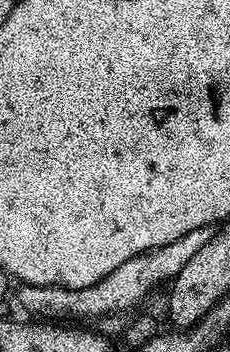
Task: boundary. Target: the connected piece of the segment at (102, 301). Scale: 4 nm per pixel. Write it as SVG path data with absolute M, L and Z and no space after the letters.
M214 228L192 230L192 234L184 234L184 238L176 238L176 242L168 242L168 246L153 248L151 252L145 252L136 258L128 258L128 262L124 262L124 266L116 266L116 270L112 270L112 274L108 274L108 278L104 278L92 286L65 288L64 286L36 286L35 284L19 283L16 288L18 304L30 315L27 317L41 318L46 322L86 322L89 316L113 317L115 314L121 314L120 312L125 308L140 303L157 284L164 283L163 285L165 285L167 282L173 281L174 277L180 274L180 270L184 270L184 266L188 266L189 260L196 258L196 254L200 254L200 248L208 243L214 234Z

